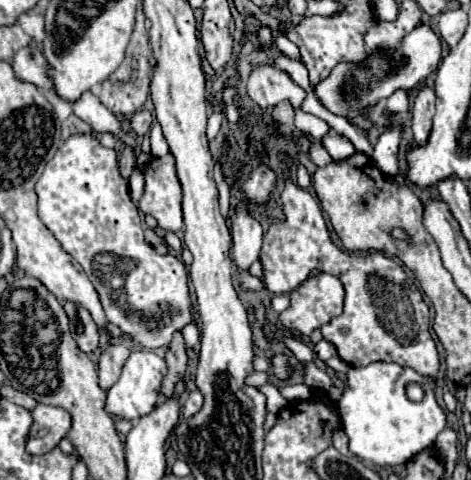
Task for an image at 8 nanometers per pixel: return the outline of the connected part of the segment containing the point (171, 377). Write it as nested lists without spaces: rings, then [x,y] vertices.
[[[182,333],[174,335],[166,353],[166,363],[168,363],[168,375],[162,381],[162,393],[166,397],[172,397],[172,389],[176,389],[176,381],[180,381],[180,377],[184,377],[188,369],[188,355],[184,349]]]

